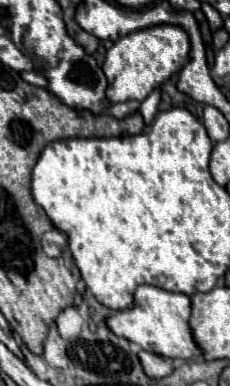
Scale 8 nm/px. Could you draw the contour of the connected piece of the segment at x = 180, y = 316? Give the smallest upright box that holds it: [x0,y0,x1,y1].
[106,285,200,359]

